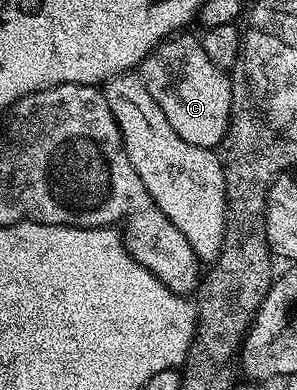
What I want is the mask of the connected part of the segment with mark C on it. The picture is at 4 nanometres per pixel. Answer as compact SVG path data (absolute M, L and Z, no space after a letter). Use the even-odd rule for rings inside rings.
M180 32L165 38L144 57L138 73L146 84L146 92L150 92L158 108L166 112L170 128L174 128L186 144L210 150L223 143L228 124L232 121L232 80L214 64L214 60L210 60L199 37L191 38L188 32Z

